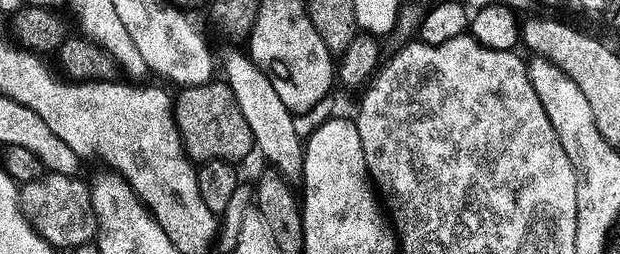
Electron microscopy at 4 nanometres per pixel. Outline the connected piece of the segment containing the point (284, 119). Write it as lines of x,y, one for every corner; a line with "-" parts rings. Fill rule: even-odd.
230,49
234,50
228,51
224,56
224,78
233,90
248,126
252,128
255,147
260,154
262,152
269,165
280,171
291,186
301,187
306,155
304,140
296,132
295,115
285,107
284,100
277,95
276,88
268,80
267,74
255,64
253,58
243,49

